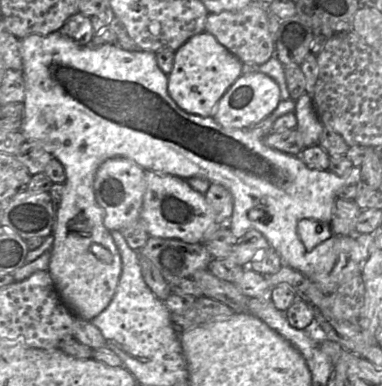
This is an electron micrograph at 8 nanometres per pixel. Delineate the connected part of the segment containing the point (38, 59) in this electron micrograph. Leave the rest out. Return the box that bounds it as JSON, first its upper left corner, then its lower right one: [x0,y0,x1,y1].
[20,31,361,321]

